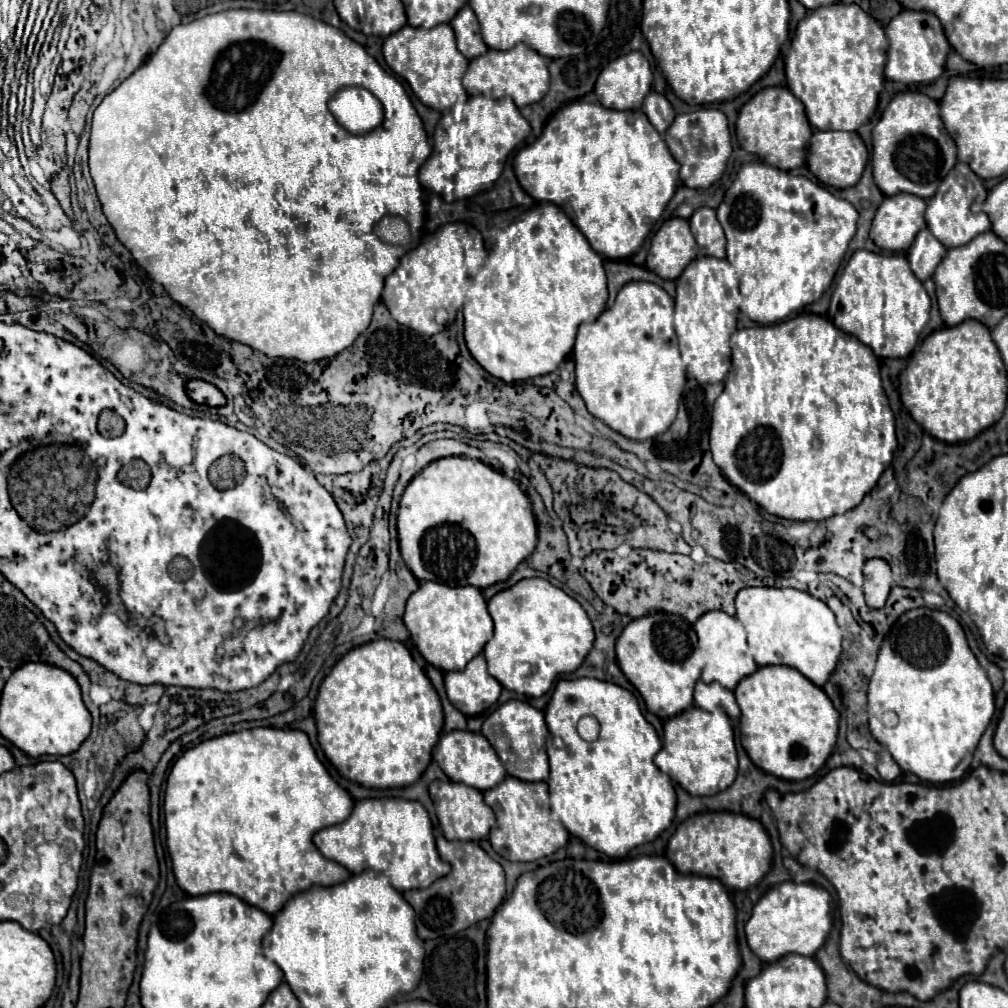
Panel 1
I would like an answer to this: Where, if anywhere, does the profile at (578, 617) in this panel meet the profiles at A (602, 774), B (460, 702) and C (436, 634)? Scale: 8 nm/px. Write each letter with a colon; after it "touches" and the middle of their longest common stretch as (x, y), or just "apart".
A: touches (556, 682)
B: touches (489, 672)
C: touches (492, 626)

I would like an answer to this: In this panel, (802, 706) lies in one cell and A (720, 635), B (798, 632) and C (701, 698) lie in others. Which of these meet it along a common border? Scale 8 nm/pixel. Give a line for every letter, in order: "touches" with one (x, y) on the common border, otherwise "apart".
A: touches (744, 677)
B: touches (795, 669)
C: touches (737, 705)

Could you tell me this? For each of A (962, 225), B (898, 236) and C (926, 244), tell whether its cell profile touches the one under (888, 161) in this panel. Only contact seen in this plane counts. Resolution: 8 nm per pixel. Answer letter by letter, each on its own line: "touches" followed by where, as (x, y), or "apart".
A: touches (941, 180)
B: touches (907, 193)
C: apart

